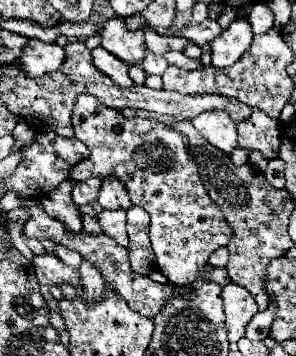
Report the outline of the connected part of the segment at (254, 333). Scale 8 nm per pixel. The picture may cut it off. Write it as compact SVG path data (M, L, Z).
M270 296L270 304L268 304L268 310L260 312L258 316L254 316L250 320L250 324L246 326L245 337L250 338L250 340L262 340L268 336L270 332L270 326L274 322L274 314L278 310L278 304L274 300L274 296Z

